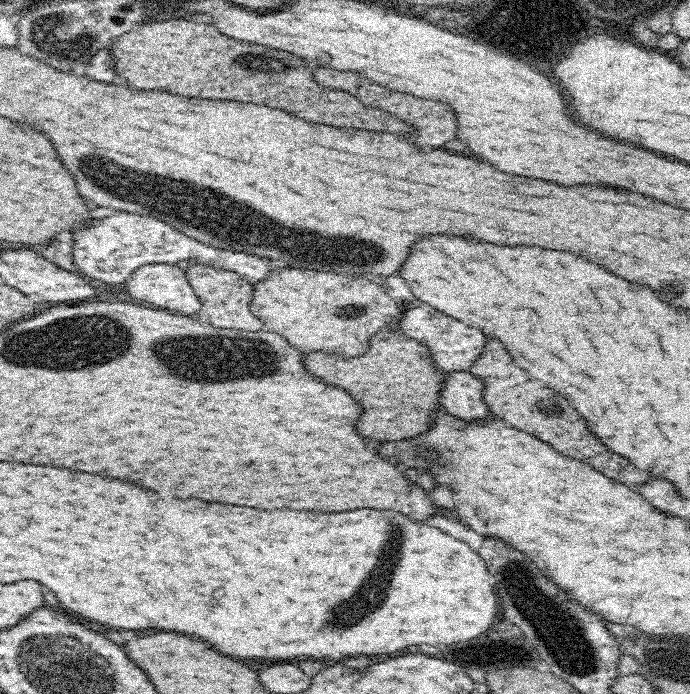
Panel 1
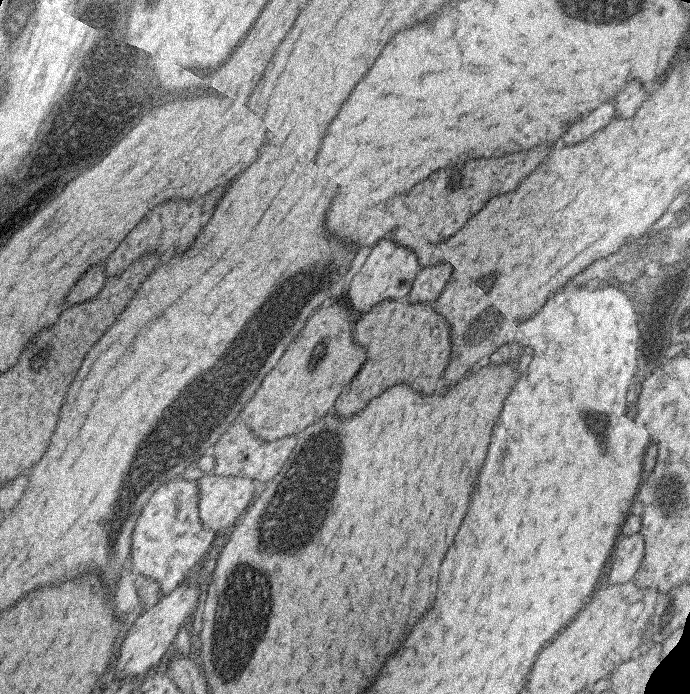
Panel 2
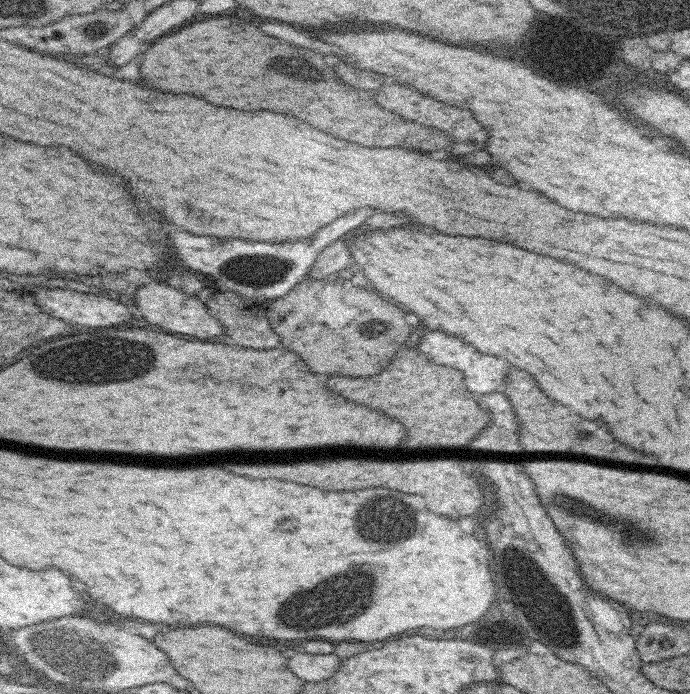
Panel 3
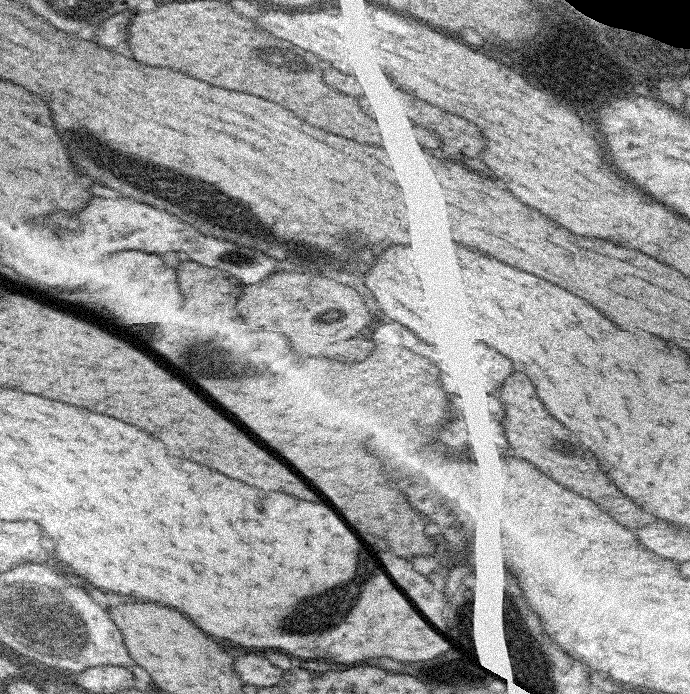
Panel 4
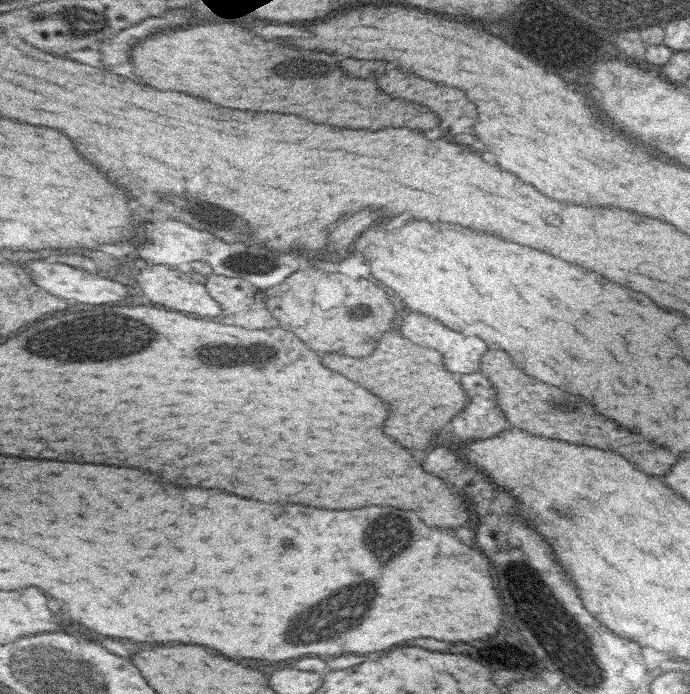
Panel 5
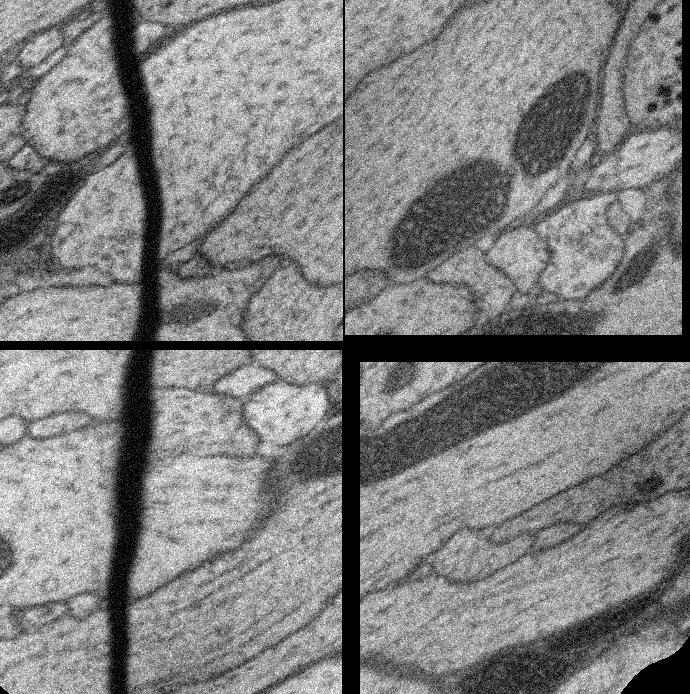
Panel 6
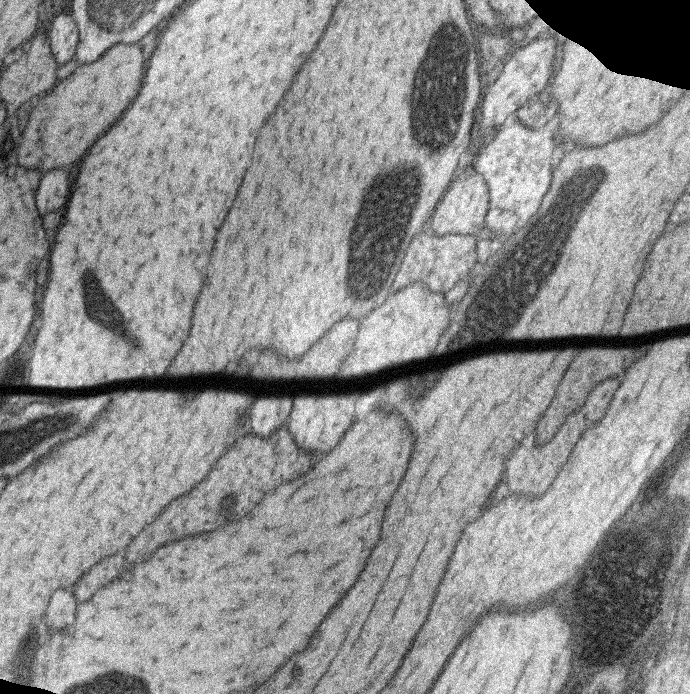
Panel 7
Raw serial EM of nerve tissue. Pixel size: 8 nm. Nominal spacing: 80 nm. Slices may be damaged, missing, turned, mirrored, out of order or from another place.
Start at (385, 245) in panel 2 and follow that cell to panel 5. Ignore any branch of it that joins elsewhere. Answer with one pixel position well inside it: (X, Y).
(461, 354)

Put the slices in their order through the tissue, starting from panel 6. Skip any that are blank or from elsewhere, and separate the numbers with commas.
6, 2, 7, 1, 4, 5, 3

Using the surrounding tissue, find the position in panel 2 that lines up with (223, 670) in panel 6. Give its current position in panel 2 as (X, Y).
(297, 22)

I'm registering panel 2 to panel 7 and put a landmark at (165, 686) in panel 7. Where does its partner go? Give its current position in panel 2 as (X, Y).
(531, 8)

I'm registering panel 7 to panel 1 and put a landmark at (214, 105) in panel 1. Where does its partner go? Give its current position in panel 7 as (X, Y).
(617, 319)

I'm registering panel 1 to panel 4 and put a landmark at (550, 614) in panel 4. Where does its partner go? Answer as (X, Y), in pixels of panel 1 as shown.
(567, 575)

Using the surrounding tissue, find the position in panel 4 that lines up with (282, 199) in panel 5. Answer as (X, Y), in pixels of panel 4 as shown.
(279, 192)

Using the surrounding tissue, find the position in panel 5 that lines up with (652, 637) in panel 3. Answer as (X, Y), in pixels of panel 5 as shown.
(672, 675)

